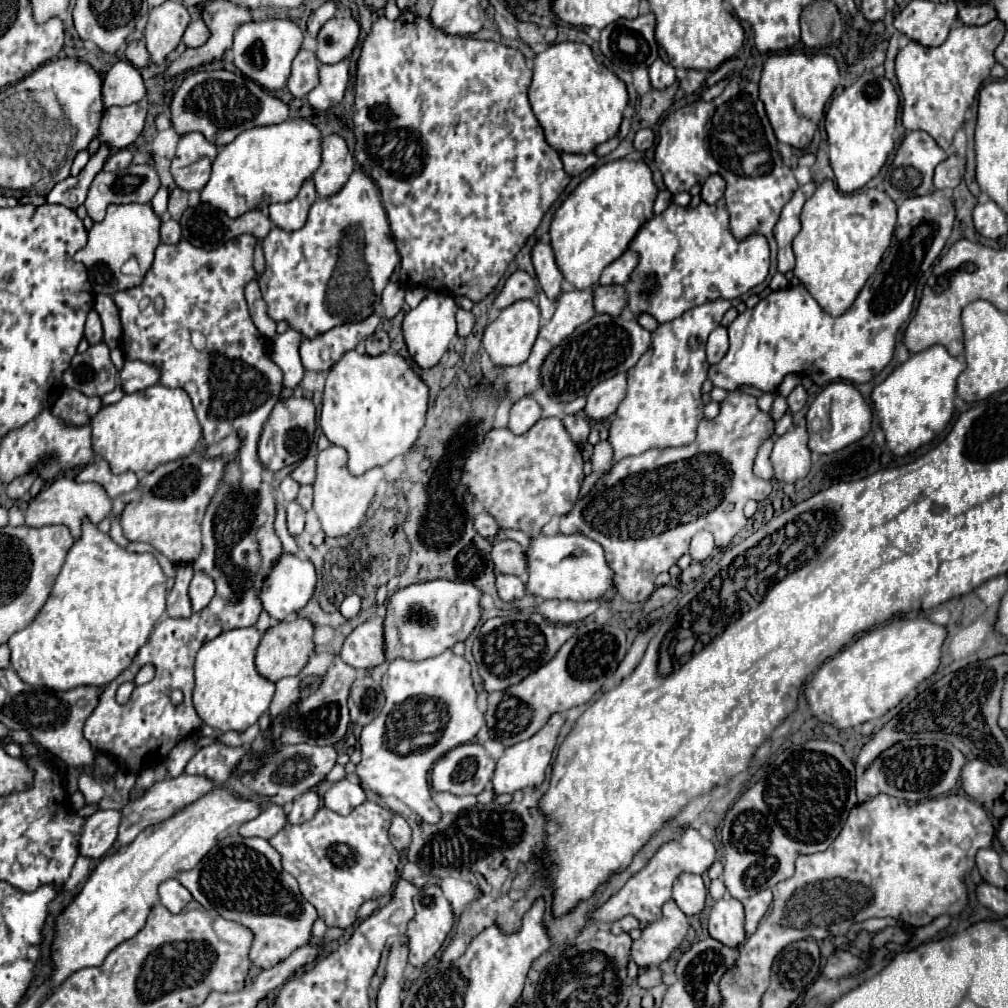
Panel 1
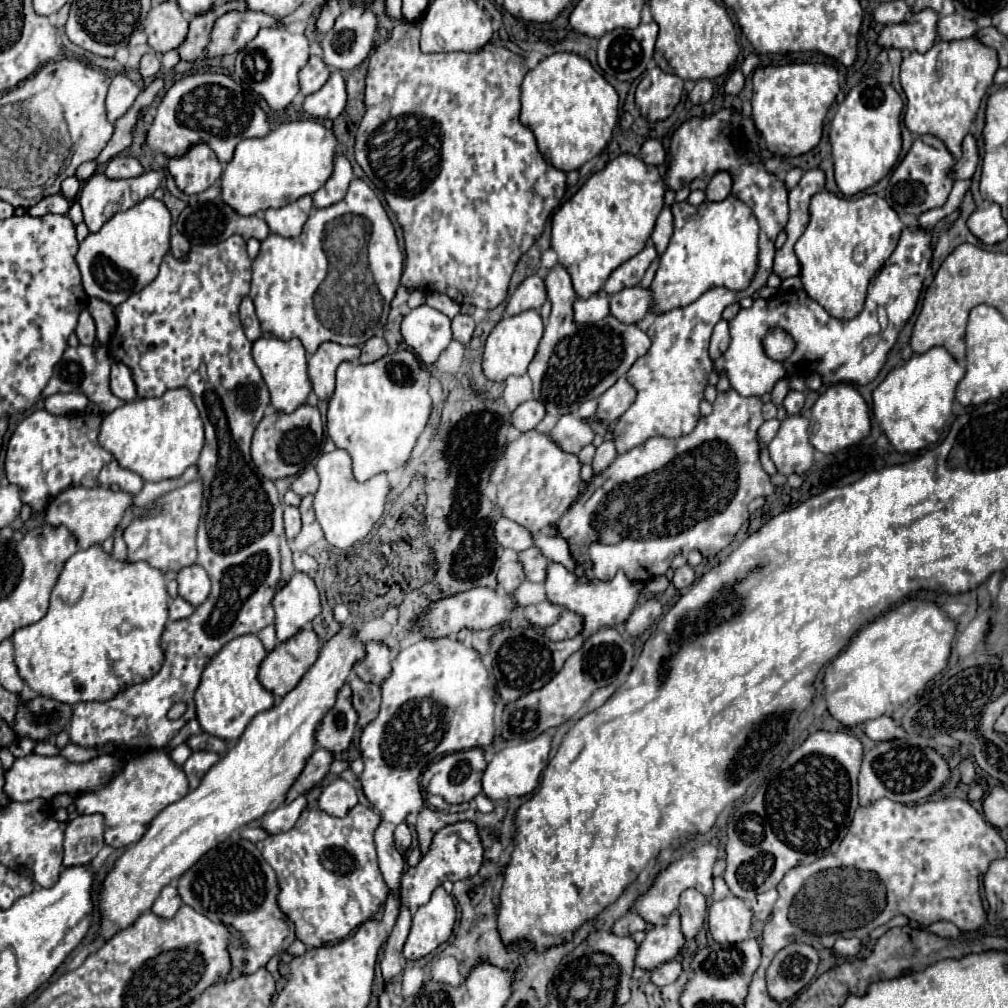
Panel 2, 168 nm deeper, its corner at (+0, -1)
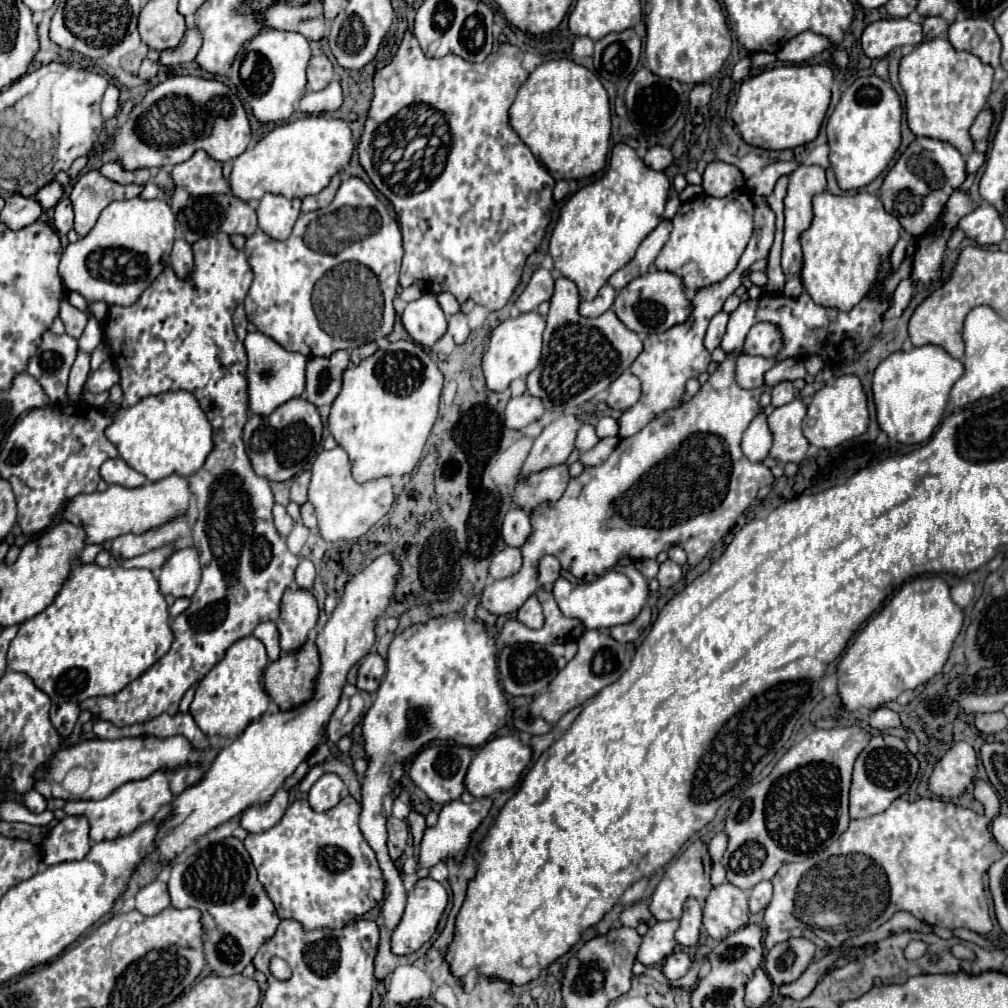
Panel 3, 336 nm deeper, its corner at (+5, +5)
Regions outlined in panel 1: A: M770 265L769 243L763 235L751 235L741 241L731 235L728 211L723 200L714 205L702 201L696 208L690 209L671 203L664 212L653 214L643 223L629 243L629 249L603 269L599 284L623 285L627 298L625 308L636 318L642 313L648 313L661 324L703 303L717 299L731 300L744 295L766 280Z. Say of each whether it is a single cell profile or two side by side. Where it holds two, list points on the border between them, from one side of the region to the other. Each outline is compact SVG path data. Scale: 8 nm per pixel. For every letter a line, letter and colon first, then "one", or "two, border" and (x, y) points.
A: two, border (629, 249), (637, 256), (637, 263), (624, 285)

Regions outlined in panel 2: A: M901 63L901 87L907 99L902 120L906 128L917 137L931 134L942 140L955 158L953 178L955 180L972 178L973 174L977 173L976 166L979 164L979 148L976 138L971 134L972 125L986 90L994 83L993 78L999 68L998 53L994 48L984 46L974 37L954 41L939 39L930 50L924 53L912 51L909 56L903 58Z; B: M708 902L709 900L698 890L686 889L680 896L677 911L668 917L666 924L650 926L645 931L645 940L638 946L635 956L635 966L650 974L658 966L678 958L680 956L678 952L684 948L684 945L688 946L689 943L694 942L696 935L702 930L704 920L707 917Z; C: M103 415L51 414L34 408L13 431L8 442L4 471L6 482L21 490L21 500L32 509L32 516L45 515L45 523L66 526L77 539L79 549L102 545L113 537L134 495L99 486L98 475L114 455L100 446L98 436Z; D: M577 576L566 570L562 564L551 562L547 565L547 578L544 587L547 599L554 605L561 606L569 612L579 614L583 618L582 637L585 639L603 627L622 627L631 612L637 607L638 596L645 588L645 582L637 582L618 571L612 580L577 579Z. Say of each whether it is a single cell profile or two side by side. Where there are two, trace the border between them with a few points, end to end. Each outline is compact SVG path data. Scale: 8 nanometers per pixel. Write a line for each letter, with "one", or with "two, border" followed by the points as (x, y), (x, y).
A: two, border (970, 131), (962, 140), (962, 152), (956, 161)
B: two, border (678, 911), (681, 933), (689, 942)
C: two, border (98, 485), (93, 487), (71, 485), (63, 489), (46, 505), (44, 513)
D: one

